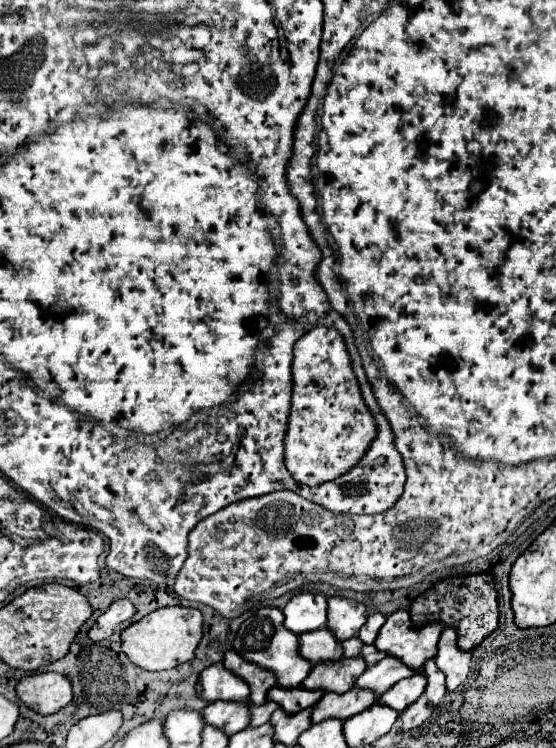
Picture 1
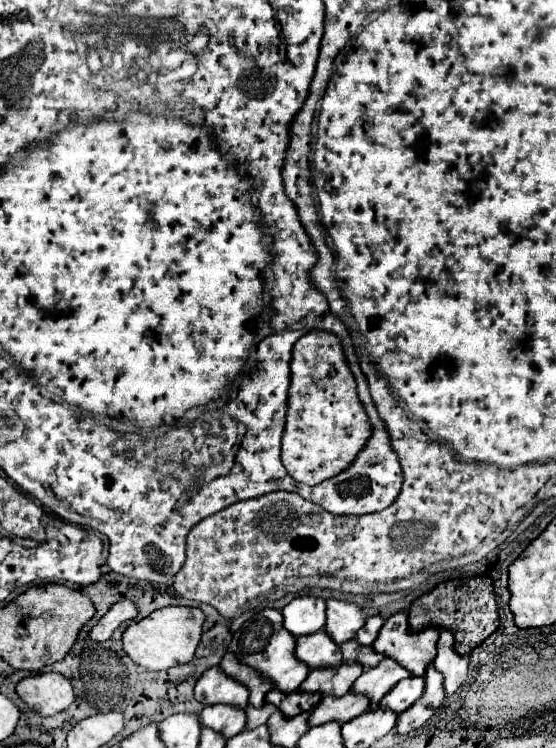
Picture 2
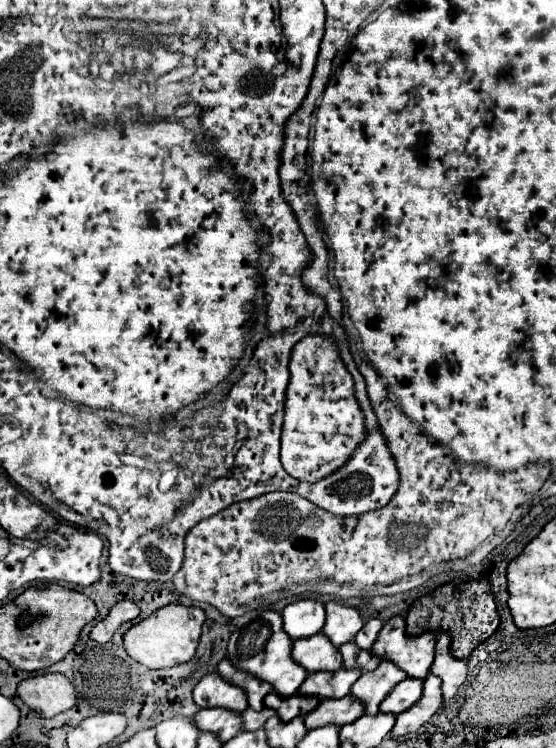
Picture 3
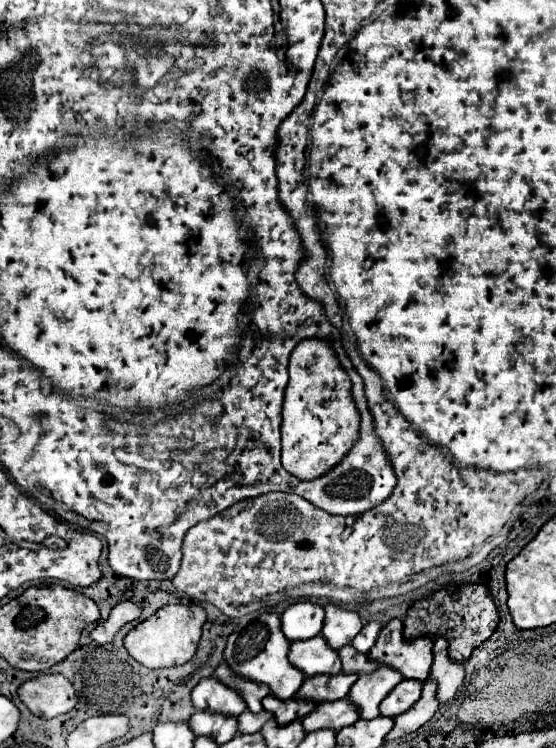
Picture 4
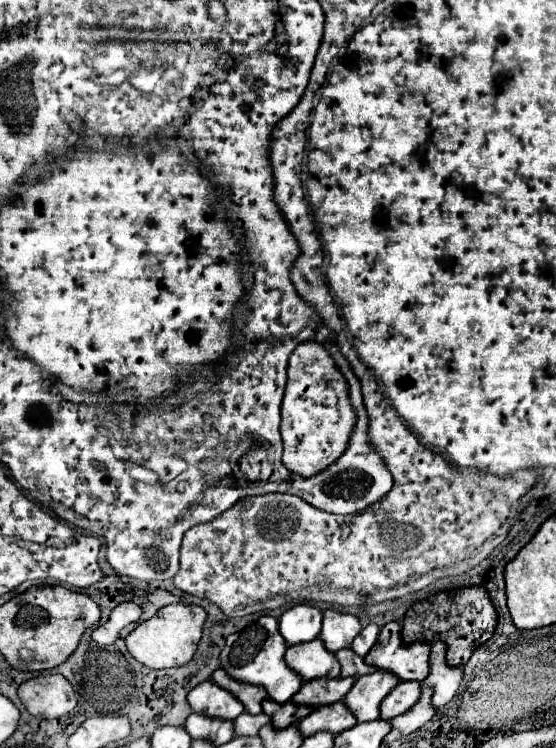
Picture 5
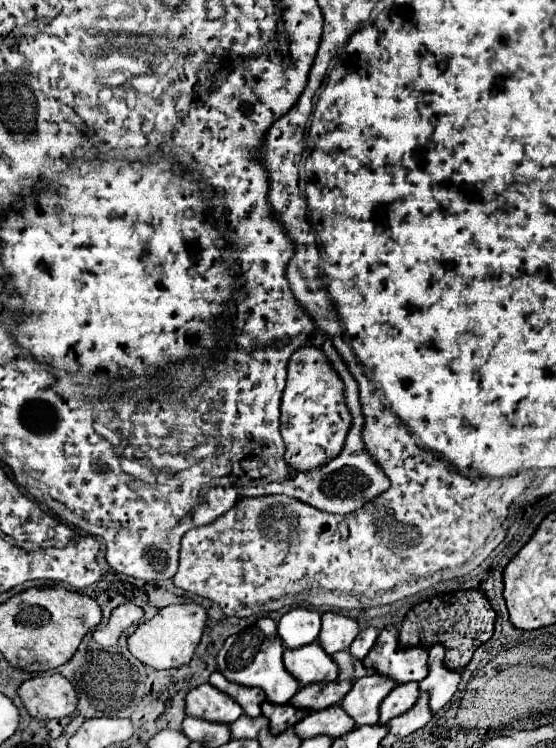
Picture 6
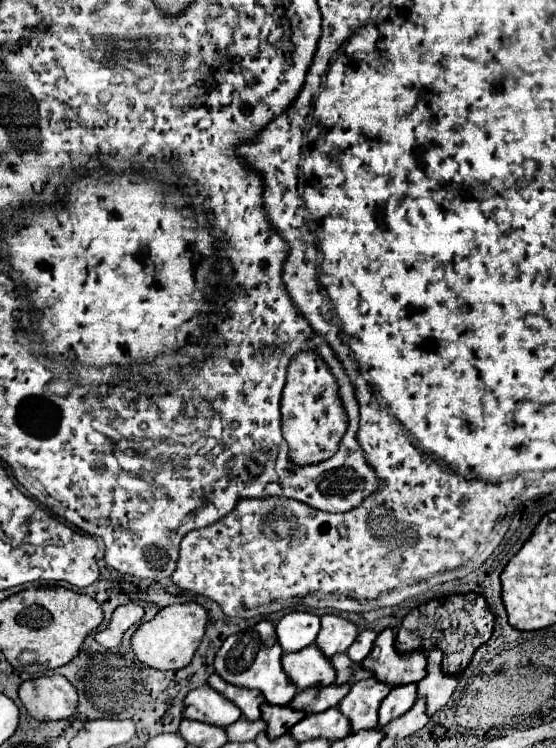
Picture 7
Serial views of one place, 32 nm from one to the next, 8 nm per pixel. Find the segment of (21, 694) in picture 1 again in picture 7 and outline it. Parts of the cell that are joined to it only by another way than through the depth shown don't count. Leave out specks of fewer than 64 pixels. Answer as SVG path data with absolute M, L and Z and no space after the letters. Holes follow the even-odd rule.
M60 674L26 680L18 696L28 714L40 722L70 718L78 708L76 688Z

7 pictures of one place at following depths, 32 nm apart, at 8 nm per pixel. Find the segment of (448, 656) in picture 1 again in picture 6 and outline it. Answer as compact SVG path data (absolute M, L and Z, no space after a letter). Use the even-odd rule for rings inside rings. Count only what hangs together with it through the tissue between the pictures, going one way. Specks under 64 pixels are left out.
M440 644L432 646L428 654L428 676L418 682L420 692L426 692L430 702L430 712L440 710L440 704L448 704L460 682L460 672L450 672L444 668L444 648Z

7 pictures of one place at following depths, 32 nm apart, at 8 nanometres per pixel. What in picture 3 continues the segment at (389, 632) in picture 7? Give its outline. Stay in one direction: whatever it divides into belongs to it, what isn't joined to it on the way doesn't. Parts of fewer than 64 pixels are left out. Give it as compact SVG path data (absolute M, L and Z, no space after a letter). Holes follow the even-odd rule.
M394 616L380 630L372 656L388 660L406 672L408 678L426 680L434 660L436 636L426 632L424 636L406 636L404 618Z

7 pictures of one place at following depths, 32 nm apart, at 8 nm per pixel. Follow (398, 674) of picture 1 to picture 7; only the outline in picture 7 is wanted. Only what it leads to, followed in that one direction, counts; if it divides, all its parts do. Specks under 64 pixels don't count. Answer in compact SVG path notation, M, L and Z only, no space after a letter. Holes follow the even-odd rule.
M374 678L356 682L348 696L340 702L338 710L348 718L352 732L374 730L378 726L378 706L392 688Z

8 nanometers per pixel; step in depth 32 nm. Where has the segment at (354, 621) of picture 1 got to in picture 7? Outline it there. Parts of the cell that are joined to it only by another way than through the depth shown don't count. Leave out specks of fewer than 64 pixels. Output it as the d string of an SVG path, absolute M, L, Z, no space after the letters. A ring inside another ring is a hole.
M326 614L322 616L322 628L314 640L314 644L322 650L326 658L332 658L334 654L346 652L350 644L356 638L356 626L340 616Z

